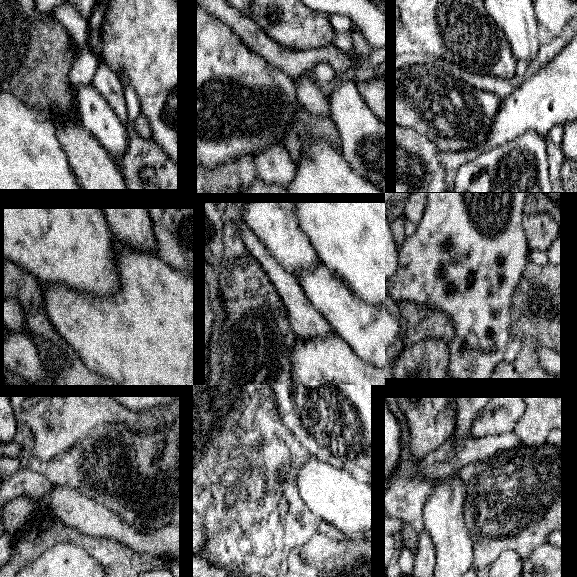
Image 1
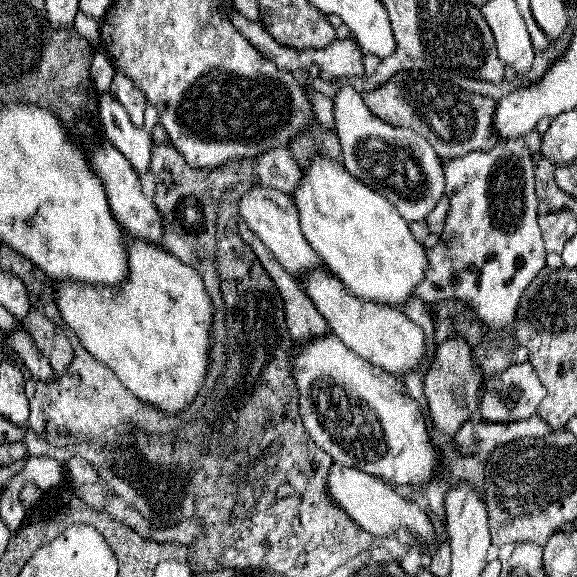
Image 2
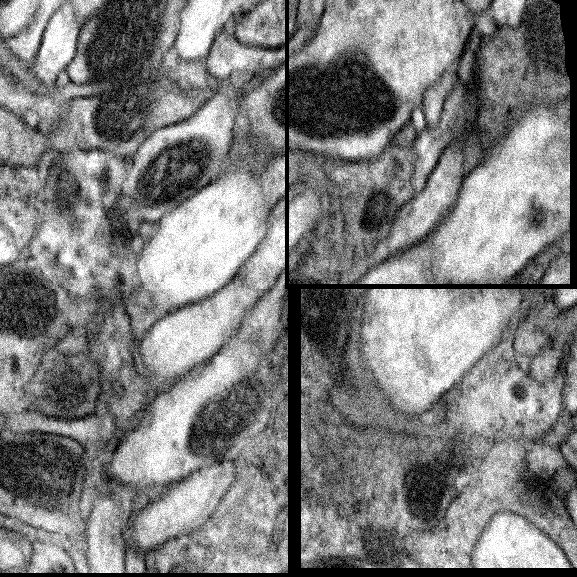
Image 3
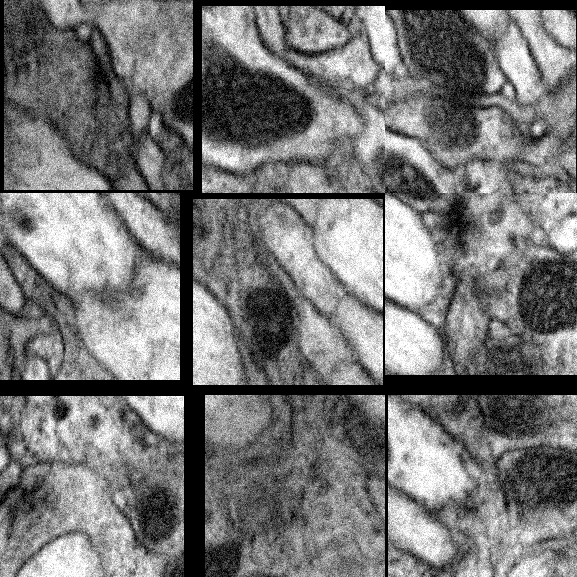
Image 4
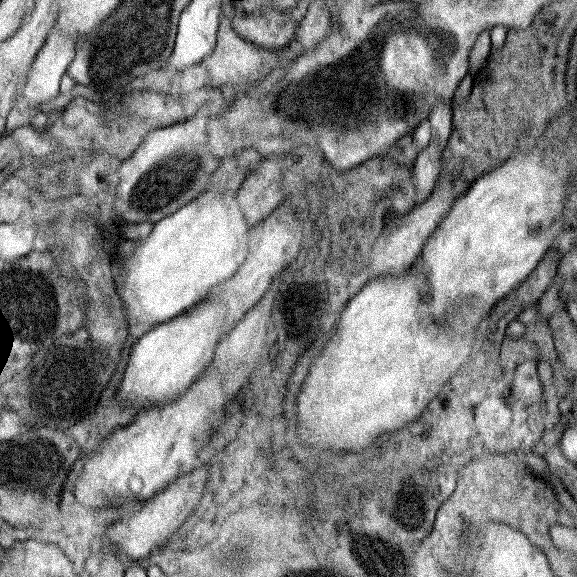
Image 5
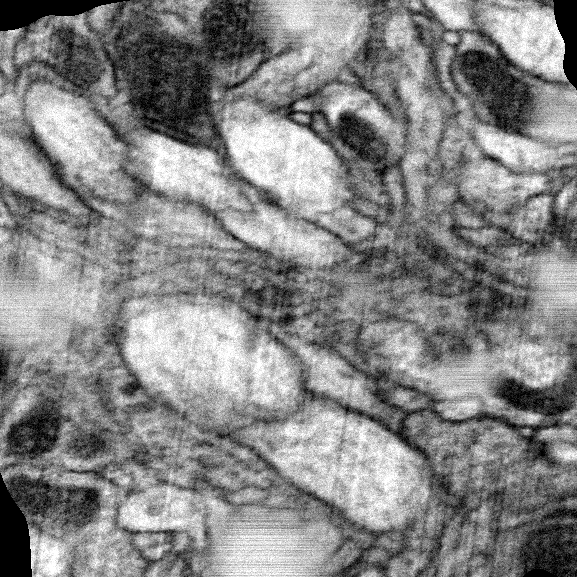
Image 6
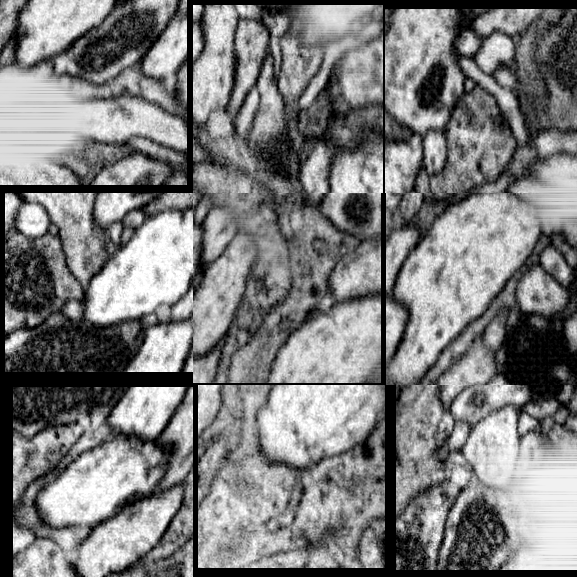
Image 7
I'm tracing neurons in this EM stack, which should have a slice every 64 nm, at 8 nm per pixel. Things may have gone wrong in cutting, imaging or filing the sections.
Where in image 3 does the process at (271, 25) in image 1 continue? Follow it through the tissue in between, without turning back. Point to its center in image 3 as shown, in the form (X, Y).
(273, 22)

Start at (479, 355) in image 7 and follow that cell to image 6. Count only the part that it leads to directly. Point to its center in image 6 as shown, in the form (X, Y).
(223, 479)

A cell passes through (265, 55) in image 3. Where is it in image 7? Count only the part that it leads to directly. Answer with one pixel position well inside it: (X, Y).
(209, 87)

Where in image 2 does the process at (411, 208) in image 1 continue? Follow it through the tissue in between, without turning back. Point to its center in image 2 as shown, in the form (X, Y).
(435, 222)

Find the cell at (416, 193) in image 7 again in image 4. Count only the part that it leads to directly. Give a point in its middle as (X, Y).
(150, 159)

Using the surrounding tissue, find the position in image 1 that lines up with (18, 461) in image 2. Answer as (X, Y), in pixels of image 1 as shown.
(4, 473)

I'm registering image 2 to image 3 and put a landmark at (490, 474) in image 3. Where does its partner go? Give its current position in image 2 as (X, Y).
(98, 483)

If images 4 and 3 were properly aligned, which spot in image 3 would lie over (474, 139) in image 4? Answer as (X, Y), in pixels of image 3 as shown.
(97, 130)

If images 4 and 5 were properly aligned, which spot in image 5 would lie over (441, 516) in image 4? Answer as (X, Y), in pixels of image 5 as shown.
(138, 506)

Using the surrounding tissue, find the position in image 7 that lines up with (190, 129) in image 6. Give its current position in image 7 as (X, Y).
(120, 347)

